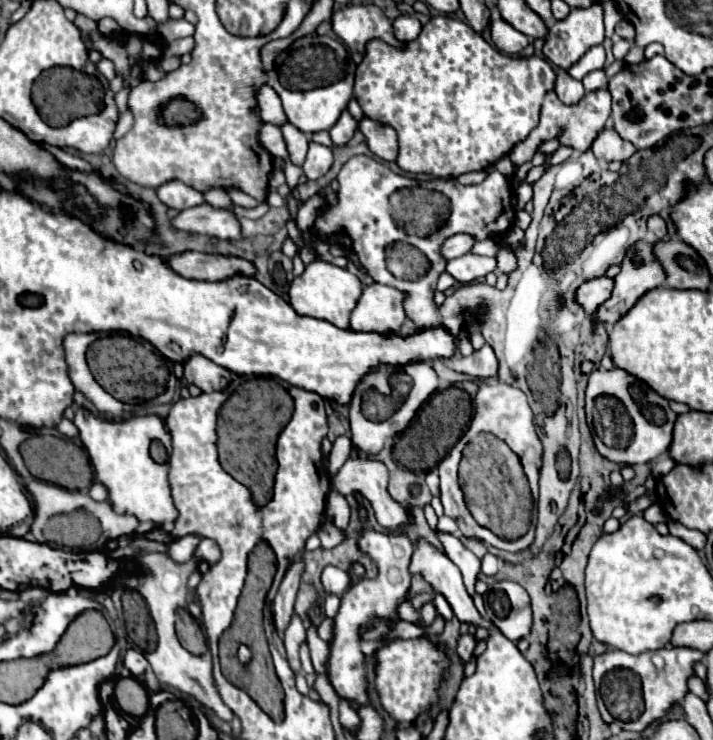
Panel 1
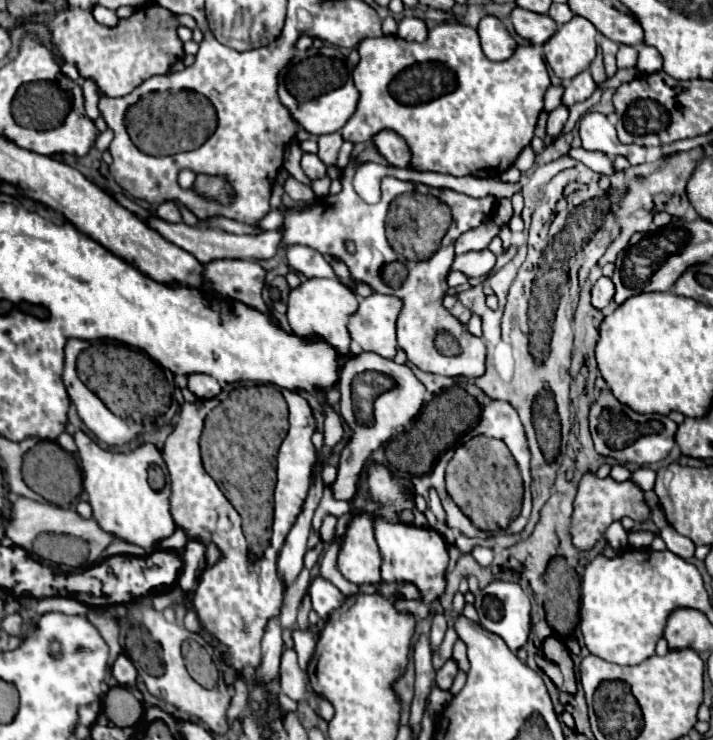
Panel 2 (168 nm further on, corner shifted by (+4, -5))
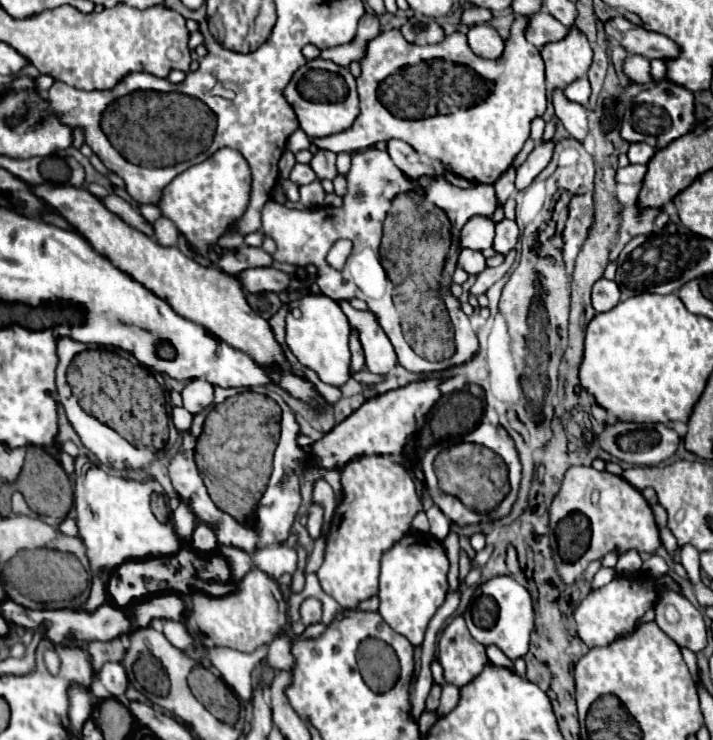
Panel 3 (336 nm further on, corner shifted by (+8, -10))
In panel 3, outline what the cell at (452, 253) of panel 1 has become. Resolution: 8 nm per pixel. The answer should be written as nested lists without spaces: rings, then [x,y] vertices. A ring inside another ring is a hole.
[[[474,217],[466,223],[460,235],[460,247],[472,251],[484,251],[492,247],[494,241],[494,223],[488,217]]]

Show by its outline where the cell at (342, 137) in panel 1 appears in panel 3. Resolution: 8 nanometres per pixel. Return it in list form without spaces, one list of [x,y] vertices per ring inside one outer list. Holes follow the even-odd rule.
[[[318,149],[316,155],[310,161],[310,167],[318,175],[318,179],[334,179],[338,175],[338,171],[336,171],[336,153],[326,151],[326,149]]]

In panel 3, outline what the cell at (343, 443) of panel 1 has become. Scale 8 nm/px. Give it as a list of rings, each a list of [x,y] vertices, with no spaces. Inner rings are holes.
[[[318,479],[318,483],[314,485],[314,503],[320,503],[324,507],[324,521],[328,523],[334,515],[336,501],[334,501],[334,493],[332,493],[330,483],[326,483],[324,479]]]

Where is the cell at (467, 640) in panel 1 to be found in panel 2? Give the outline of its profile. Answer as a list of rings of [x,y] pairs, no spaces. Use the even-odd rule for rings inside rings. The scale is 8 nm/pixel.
[[[446,660],[446,664],[436,672],[436,686],[442,690],[448,690],[454,682],[454,676],[458,674],[458,666],[454,660]]]

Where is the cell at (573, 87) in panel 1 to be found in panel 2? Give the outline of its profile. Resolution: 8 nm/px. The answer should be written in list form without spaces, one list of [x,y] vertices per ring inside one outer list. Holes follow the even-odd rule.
[[[558,106],[554,112],[550,112],[548,122],[546,122],[546,136],[544,136],[544,146],[546,148],[552,144],[552,140],[560,138],[566,120],[568,120],[568,108],[566,106]]]

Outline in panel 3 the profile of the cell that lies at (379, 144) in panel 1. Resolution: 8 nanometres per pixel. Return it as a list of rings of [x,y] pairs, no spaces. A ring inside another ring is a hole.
[[[390,139],[388,141],[388,155],[392,157],[394,165],[408,177],[408,179],[420,179],[420,177],[444,177],[446,181],[455,185],[456,187],[462,187],[462,189],[468,189],[472,183],[458,177],[448,171],[442,169],[442,163],[434,160],[431,162],[431,167],[428,167],[426,163],[420,161],[420,155],[404,141],[398,141],[398,139]]]

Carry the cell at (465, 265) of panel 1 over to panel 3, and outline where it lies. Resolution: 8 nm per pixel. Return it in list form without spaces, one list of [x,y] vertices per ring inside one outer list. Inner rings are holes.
[[[462,249],[458,257],[458,265],[468,273],[468,275],[478,275],[486,269],[486,257],[480,251],[470,251]]]

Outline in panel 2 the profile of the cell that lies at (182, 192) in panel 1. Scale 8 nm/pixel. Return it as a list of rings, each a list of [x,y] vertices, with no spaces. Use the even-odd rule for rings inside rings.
[[[162,202],[158,208],[156,208],[156,214],[166,220],[166,222],[182,222],[182,216],[180,216],[180,210],[176,208],[174,202]]]

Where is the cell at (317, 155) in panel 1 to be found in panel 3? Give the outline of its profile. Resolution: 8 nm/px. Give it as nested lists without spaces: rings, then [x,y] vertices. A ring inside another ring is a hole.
[[[296,163],[292,173],[290,173],[290,179],[296,183],[296,185],[306,185],[306,183],[312,183],[316,181],[318,177],[314,175],[312,167],[310,165],[304,165],[304,163]]]

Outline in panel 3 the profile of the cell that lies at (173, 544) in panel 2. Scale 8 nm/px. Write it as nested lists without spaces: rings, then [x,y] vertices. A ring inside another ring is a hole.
[[[180,503],[180,507],[172,513],[172,517],[174,517],[174,531],[176,531],[176,535],[178,535],[182,541],[188,543],[188,541],[192,539],[194,527],[196,527],[194,515],[190,513],[190,509],[188,509],[184,503]]]

